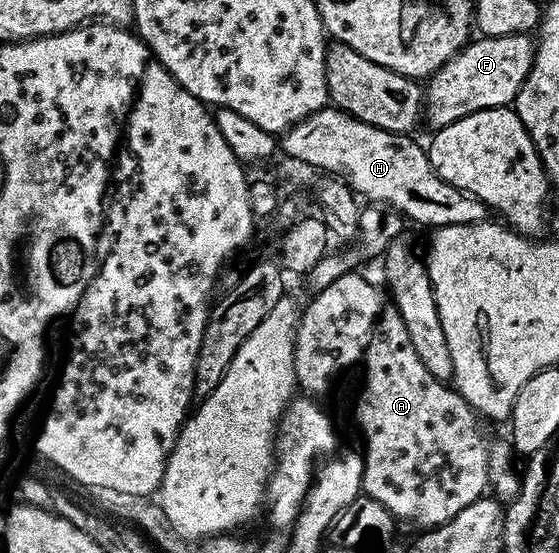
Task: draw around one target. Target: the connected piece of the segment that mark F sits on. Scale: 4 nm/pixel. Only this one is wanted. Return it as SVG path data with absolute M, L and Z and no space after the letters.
M530 34L472 38L426 80L425 123L438 129L469 113L514 104L534 60L535 43Z

